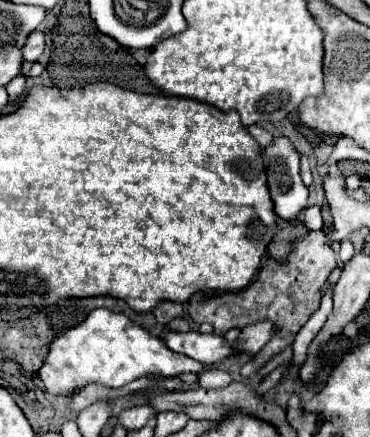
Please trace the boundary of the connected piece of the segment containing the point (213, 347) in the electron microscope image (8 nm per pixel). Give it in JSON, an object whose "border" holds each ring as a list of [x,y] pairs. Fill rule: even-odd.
{"border":[[[169,331],[163,337],[163,343],[181,355],[187,355],[199,363],[217,363],[225,357],[233,355],[233,345],[235,343],[225,343],[223,337],[219,335],[201,335],[197,331],[189,331],[189,333],[177,333],[177,331]]]}

